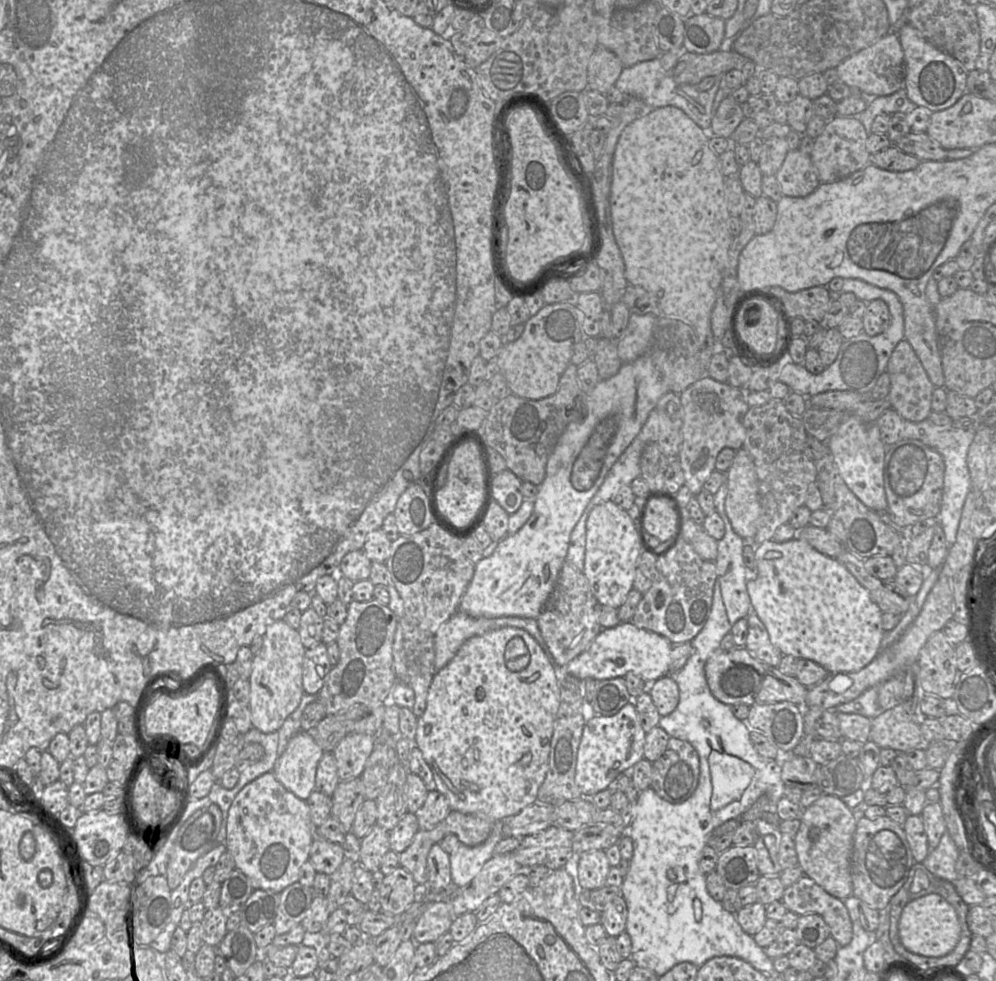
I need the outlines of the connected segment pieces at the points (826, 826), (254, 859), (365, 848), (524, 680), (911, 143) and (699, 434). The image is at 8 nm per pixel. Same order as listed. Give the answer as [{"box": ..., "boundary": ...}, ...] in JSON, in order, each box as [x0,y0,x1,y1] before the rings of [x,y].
[{"box":[794,794,858,900],"boundary":[[[823,794],[817,801],[804,810],[801,817],[801,825],[794,836],[795,847],[798,856],[798,866],[804,875],[813,879],[830,895],[844,900],[852,895],[853,886],[851,878],[851,854],[853,848],[853,837],[858,819],[841,798]]]},{"box":[225,772,315,893],"boundary":[[[268,772],[244,786],[234,798],[228,811],[225,845],[234,858],[236,868],[246,875],[254,889],[280,893],[298,882],[301,868],[310,857],[315,828],[306,801],[287,790],[272,772]]]},{"box":[359,824,390,873],"boundary":[[[375,824],[360,841],[359,864],[371,873],[379,870],[382,858],[390,850],[389,832]]]},{"box":[415,627,564,822],"boundary":[[[503,627],[468,639],[454,658],[436,672],[428,691],[425,712],[418,718],[415,745],[432,769],[436,790],[447,797],[452,810],[496,822],[512,817],[523,808],[537,802],[538,790],[549,769],[550,742],[560,704],[558,674],[561,670],[564,670],[564,667],[556,667],[552,658],[528,632],[515,627]]]},{"box":[893,133,948,161],"boundary":[[[908,133],[893,142],[903,152],[917,157],[920,161],[947,160],[948,151],[927,133]]]},{"box":[678,375,750,494],"boundary":[[[708,375],[690,385],[679,394],[683,407],[682,443],[678,459],[685,476],[685,484],[692,494],[703,490],[705,481],[715,471],[716,458],[724,448],[739,450],[746,438],[743,418],[750,409],[746,391]]]}]

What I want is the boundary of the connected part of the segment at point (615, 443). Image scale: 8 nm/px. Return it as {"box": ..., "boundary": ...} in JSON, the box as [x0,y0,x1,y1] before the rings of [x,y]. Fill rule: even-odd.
{"box":[459,353,668,618],"boundary":[[[647,353],[631,363],[624,363],[616,375],[601,380],[590,393],[585,393],[585,416],[580,422],[567,426],[551,452],[531,517],[518,532],[497,542],[493,553],[475,565],[474,576],[460,601],[459,611],[473,617],[538,618],[565,562],[574,527],[612,466],[637,437],[660,398],[668,392],[668,386]]]}

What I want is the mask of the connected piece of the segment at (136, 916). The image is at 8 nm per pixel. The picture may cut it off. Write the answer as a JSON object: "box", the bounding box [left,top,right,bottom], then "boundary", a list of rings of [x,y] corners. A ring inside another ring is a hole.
{"box":[124,876,180,953],"boundary":[[[149,876],[132,883],[124,909],[124,925],[128,939],[136,945],[149,946],[166,953],[169,948],[169,938],[172,939],[176,928],[180,925],[179,913],[173,913],[173,908],[171,889],[166,876]]]}

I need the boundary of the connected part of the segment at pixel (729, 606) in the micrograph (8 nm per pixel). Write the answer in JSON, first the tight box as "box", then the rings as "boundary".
{"box":[714,471,756,625],"boundary":[[[727,471],[725,472],[725,481],[714,494],[714,505],[716,513],[722,518],[725,524],[725,535],[722,539],[718,540],[718,554],[714,561],[717,570],[717,582],[719,583],[720,592],[726,608],[729,622],[733,625],[738,620],[746,618],[750,611],[752,611],[751,600],[747,591],[748,581],[756,578],[756,571],[751,570],[746,566],[743,549],[745,541],[733,529],[731,522],[726,514],[725,499],[727,496]]]}

